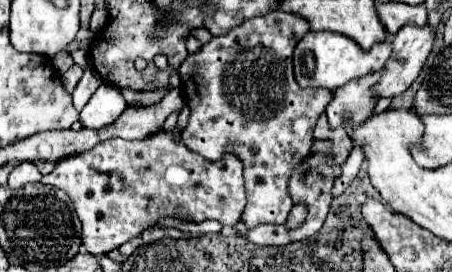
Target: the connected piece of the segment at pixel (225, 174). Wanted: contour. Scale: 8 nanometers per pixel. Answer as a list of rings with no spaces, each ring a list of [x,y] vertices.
[[[178,128],[160,130],[144,140],[110,138],[82,154],[58,160],[54,170],[42,176],[44,184],[66,190],[74,202],[82,222],[82,244],[90,254],[118,248],[158,218],[172,216],[176,206],[184,206],[192,222],[208,218],[228,226],[238,222],[246,206],[242,160],[234,152],[226,152],[220,160],[210,162],[178,142],[178,132]]]

